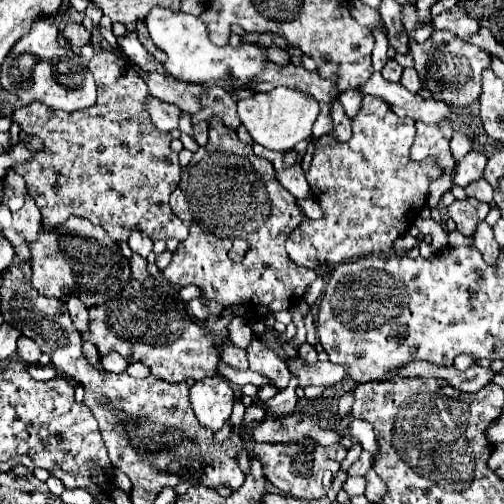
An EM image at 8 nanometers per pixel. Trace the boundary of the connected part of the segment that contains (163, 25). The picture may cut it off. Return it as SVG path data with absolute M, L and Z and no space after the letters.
M154 7L154 11L150 11L150 15L146 17L146 25L148 25L152 41L168 55L168 59L164 63L166 69L176 79L186 81L186 83L224 79L230 73L234 77L234 81L238 83L238 87L242 87L246 81L258 77L258 73L266 61L264 49L258 45L242 45L238 49L236 47L216 47L208 39L206 25L198 17L192 17L192 15L174 13L164 7Z

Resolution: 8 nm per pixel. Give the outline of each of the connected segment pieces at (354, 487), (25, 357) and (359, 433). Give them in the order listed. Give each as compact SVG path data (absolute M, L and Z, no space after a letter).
M348 477L346 481L344 481L344 485L342 485L342 489L352 497L352 495L362 495L364 493L364 487L366 487L366 483L364 483L364 479L360 479L360 477Z
M20 337L20 339L18 339L18 349L16 349L16 353L18 353L18 357L20 357L26 365L36 365L36 363L38 363L38 357L42 355L40 347L38 347L32 339L28 339L28 337Z
M354 419L354 421L350 423L350 435L352 435L352 439L354 439L356 443L362 445L362 449L370 451L372 457L376 459L376 455L380 453L380 447L378 447L378 441L376 441L376 435L374 435L370 423L364 423L364 421Z

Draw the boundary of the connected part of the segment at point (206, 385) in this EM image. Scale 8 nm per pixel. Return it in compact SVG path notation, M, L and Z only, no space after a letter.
M220 375L200 379L194 387L190 387L190 403L200 425L212 433L218 433L232 413L232 385Z

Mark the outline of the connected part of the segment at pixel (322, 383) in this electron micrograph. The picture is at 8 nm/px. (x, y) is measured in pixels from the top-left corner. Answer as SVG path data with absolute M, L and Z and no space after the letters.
M288 359L290 373L298 375L302 387L332 387L340 381L348 379L348 367L334 365L330 361L316 361L316 363L304 363L302 359Z

